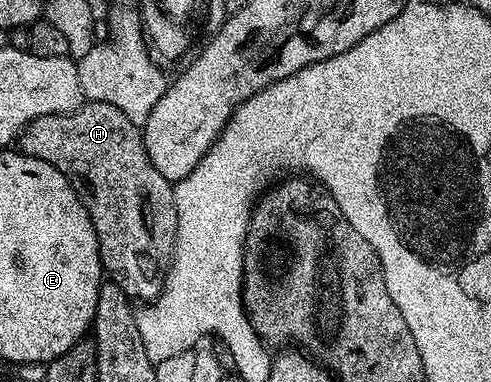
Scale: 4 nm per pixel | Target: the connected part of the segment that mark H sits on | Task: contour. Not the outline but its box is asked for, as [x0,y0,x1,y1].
[18,101,178,302]

